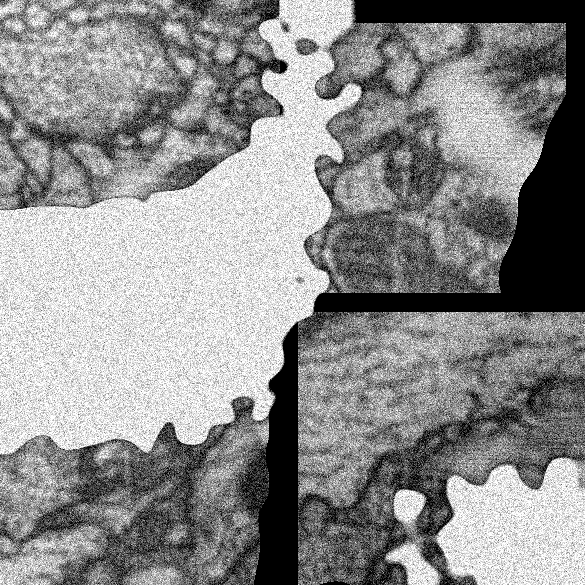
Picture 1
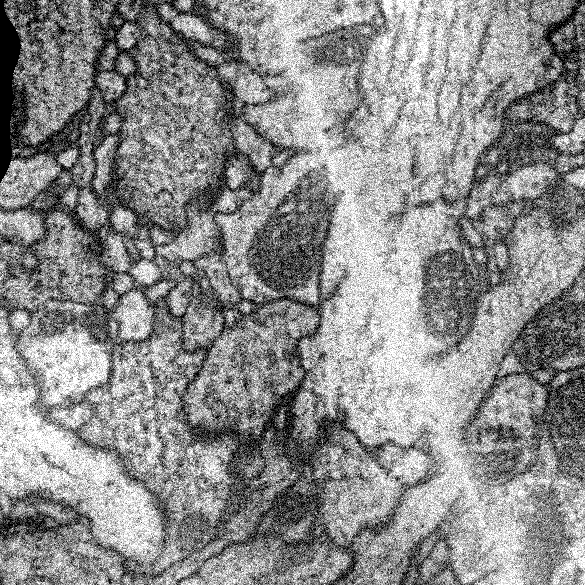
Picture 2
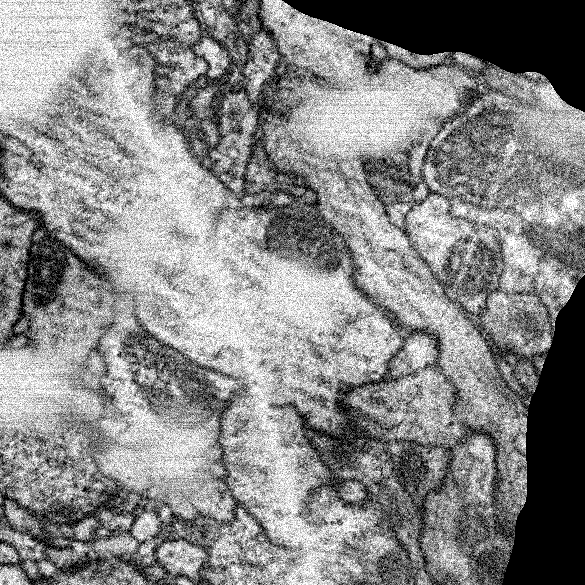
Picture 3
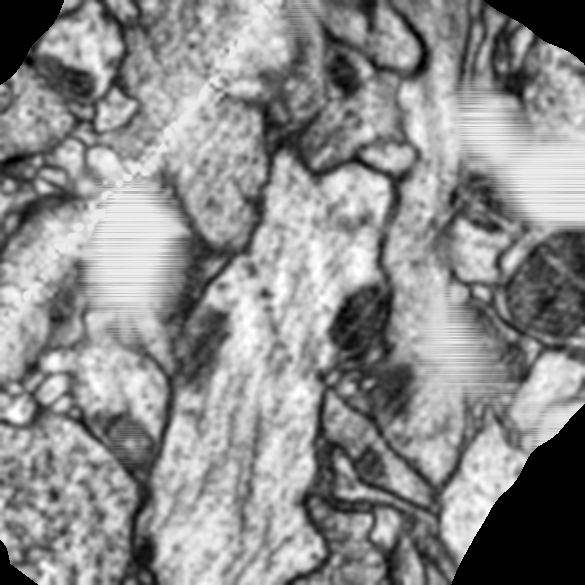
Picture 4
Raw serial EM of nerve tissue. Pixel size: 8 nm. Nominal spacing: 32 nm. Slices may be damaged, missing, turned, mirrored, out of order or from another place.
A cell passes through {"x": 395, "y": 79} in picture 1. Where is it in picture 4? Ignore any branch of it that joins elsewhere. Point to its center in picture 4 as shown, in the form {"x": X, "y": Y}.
{"x": 396, "y": 160}

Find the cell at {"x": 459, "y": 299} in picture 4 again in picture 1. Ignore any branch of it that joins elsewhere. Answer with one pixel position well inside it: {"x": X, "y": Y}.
{"x": 326, "y": 176}

